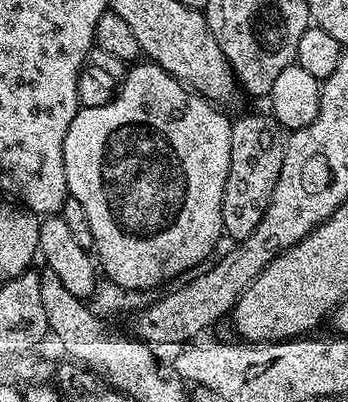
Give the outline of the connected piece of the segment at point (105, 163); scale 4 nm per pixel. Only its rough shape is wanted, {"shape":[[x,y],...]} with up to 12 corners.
{"shape":[[161,66],[65,134],[98,267],[146,293],[225,234],[232,121]]}

